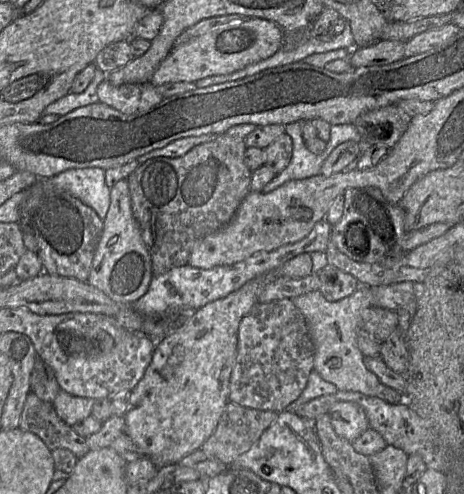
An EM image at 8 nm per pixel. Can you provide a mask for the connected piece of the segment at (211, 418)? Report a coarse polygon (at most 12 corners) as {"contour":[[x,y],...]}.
{"contour":[[270,279],[199,308],[156,347],[125,432],[157,468],[200,450],[228,404],[238,330]]}

